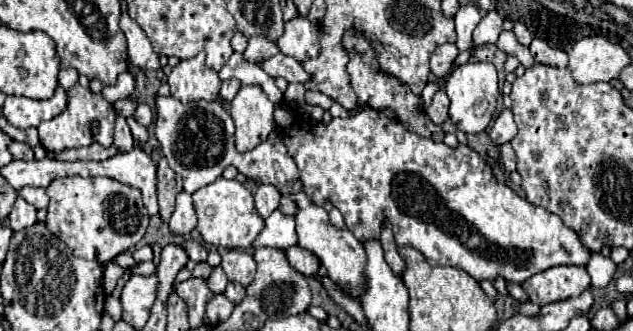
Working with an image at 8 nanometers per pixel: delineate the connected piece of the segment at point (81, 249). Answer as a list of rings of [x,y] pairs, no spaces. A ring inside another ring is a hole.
[[[67,177],[55,179],[47,187],[51,197],[45,225],[57,235],[75,257],[109,263],[123,251],[131,251],[149,225],[149,213],[141,201],[141,191],[109,177]]]

